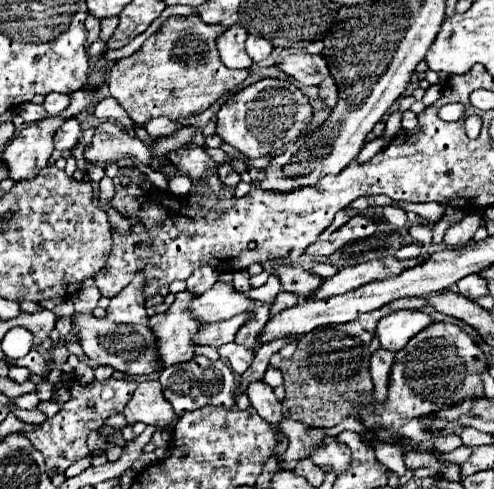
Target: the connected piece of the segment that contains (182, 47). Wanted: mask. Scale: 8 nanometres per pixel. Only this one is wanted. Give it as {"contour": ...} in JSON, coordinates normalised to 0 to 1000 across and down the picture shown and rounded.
{"contour":[[[399,31],[383,35],[338,35],[318,67],[310,67],[281,104],[273,104],[265,117],[253,117],[237,125],[221,149],[221,190],[225,198],[261,231],[265,247],[281,260],[289,260],[310,239],[342,239],[350,247],[403,235],[415,223],[423,223],[447,194],[472,186],[484,170],[492,170],[504,153],[504,145],[484,141],[460,141],[447,129],[443,104],[439,104],[439,76],[460,63],[451,51],[419,51]]]}

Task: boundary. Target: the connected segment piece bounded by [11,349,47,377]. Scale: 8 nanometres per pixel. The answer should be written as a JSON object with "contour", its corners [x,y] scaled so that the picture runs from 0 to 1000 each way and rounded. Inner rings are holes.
{"contour":[[[63,714],[43,738],[22,738],[22,742],[43,746],[43,751],[55,751],[63,763],[71,763],[79,771],[95,771],[95,763],[91,763],[91,734],[71,714]]]}

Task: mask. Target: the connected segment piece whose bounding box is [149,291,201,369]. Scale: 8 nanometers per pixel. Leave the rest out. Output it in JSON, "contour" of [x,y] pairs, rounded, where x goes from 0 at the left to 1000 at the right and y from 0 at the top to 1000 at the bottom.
{"contour":[[[383,595],[358,599],[354,620],[334,640],[302,648],[302,673],[318,693],[318,734],[330,755],[391,734],[395,706],[387,693],[407,661],[383,648],[379,624],[387,611],[391,603]]]}

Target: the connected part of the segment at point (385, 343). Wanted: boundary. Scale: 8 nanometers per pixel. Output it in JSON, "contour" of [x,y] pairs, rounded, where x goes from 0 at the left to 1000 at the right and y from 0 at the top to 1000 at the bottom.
{"contour":[[[804,636],[783,648],[775,648],[763,661],[759,685],[767,693],[771,714],[783,718],[808,718],[824,706],[824,697],[860,673],[872,661],[872,648],[864,640],[844,640],[844,636]]]}

